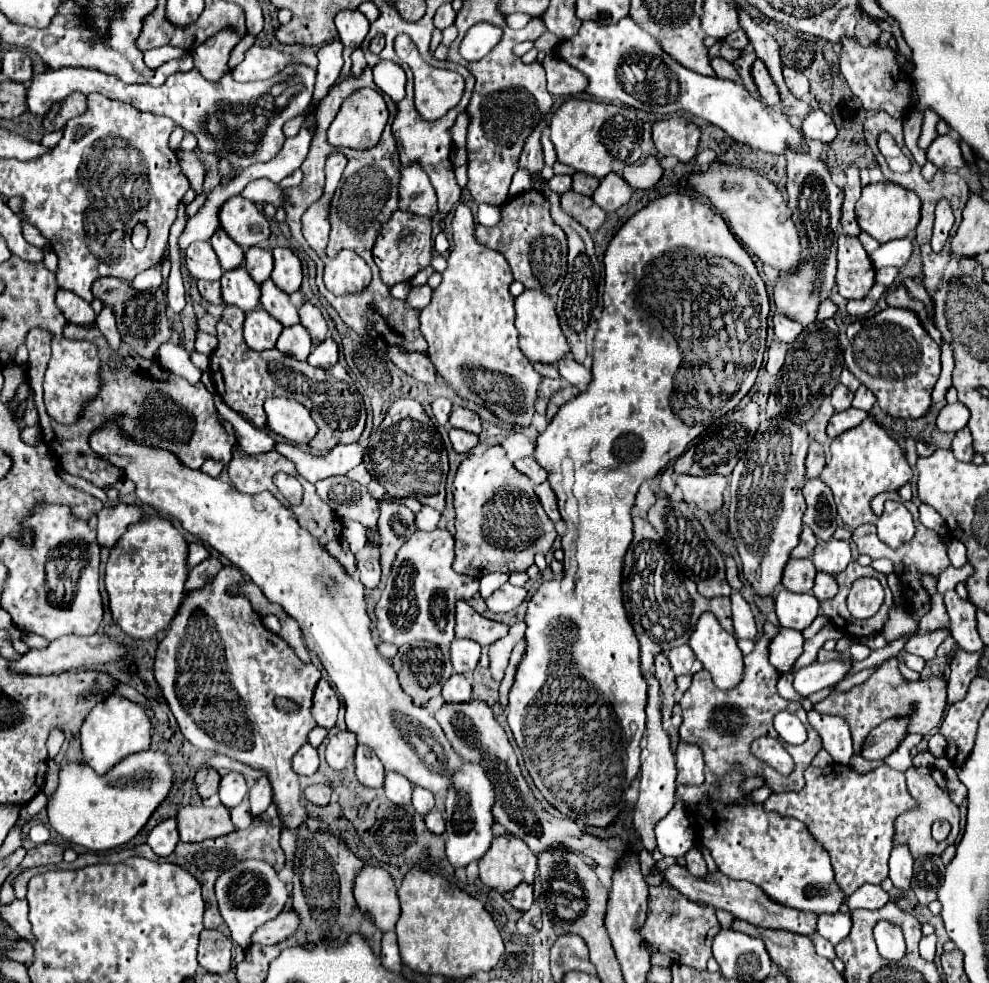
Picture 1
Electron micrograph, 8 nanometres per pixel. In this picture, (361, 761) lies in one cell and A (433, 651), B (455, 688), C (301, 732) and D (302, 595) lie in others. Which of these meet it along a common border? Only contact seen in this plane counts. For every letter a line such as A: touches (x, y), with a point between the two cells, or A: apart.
A: apart
B: apart
C: apart
D: touches (374, 753)

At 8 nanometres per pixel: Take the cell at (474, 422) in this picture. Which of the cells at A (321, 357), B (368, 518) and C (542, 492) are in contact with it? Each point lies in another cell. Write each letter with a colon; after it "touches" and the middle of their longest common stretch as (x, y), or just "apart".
A: apart
B: apart
C: apart

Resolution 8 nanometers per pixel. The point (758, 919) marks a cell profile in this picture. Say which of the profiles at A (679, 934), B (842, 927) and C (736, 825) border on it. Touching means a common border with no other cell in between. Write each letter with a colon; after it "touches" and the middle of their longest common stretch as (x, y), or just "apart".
A: touches (678, 892)
B: touches (816, 922)
C: touches (765, 895)

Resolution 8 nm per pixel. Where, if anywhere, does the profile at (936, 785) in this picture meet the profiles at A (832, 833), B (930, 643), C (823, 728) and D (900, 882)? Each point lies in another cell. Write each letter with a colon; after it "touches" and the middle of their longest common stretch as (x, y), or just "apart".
A: touches (903, 811)
B: apart
C: apart
D: touches (908, 847)

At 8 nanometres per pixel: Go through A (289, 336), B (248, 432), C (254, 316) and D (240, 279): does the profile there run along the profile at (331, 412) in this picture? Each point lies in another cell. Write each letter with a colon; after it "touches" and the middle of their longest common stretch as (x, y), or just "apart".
A: touches (289, 355)
B: touches (237, 411)
C: touches (246, 342)
D: touches (236, 307)

